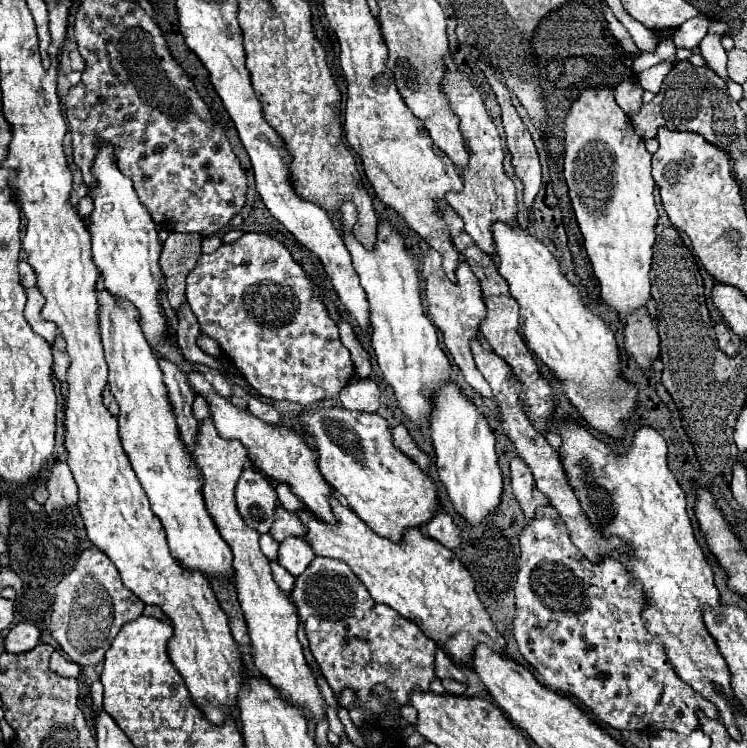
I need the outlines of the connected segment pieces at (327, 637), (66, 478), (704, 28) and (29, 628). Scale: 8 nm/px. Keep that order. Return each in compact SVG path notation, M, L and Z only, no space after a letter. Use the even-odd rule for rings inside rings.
M316 556L306 572L296 578L290 600L298 608L310 650L336 700L344 688L354 690L354 706L362 712L350 712L350 718L358 728L382 730L378 716L398 716L398 706L410 704L410 694L416 688L428 692L434 678L436 644L414 622L408 622L390 606L374 602L348 564ZM376 684L384 684L390 690L388 702L372 696Z
M54 464L48 470L46 488L48 488L48 500L46 500L44 508L48 512L52 512L58 506L74 506L78 502L76 482L70 474L68 464Z
M698 16L696 20L688 20L684 22L672 36L672 42L676 48L688 48L694 50L696 44L700 44L700 40L706 36L708 32L708 18L706 16Z
M20 622L10 628L6 636L6 652L24 654L40 644L40 630L34 624Z

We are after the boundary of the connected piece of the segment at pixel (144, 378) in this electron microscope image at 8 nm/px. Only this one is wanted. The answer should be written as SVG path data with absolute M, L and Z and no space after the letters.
M96 290L96 296L100 304L100 336L108 362L108 384L120 406L118 434L122 448L150 500L152 512L160 518L166 530L170 552L190 570L202 570L210 576L216 574L234 580L232 552L206 510L200 470L196 468L190 450L180 440L176 416L162 382L162 370L156 354L140 332L138 312L132 304L116 302L106 290Z

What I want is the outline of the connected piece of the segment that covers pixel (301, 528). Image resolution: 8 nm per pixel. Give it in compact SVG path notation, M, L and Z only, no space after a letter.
M282 506L278 508L278 520L276 524L272 524L272 538L276 542L282 542L288 536L296 536L296 538L306 538L308 528L298 520L298 516L286 512Z

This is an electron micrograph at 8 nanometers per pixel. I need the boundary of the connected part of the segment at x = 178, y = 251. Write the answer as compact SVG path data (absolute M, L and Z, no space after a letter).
M170 232L162 246L160 266L166 278L166 298L174 312L178 312L186 302L186 276L202 256L200 240L202 238L196 234Z

